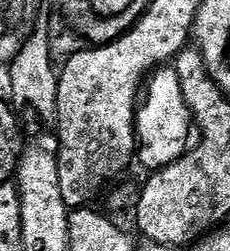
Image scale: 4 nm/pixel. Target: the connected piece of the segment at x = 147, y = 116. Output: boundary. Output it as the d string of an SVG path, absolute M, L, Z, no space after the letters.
M164 65L146 80L145 94L135 113L137 163L147 167L148 172L161 170L186 153L192 135L191 110L185 105L185 97L181 97L181 81L177 81L174 66Z

